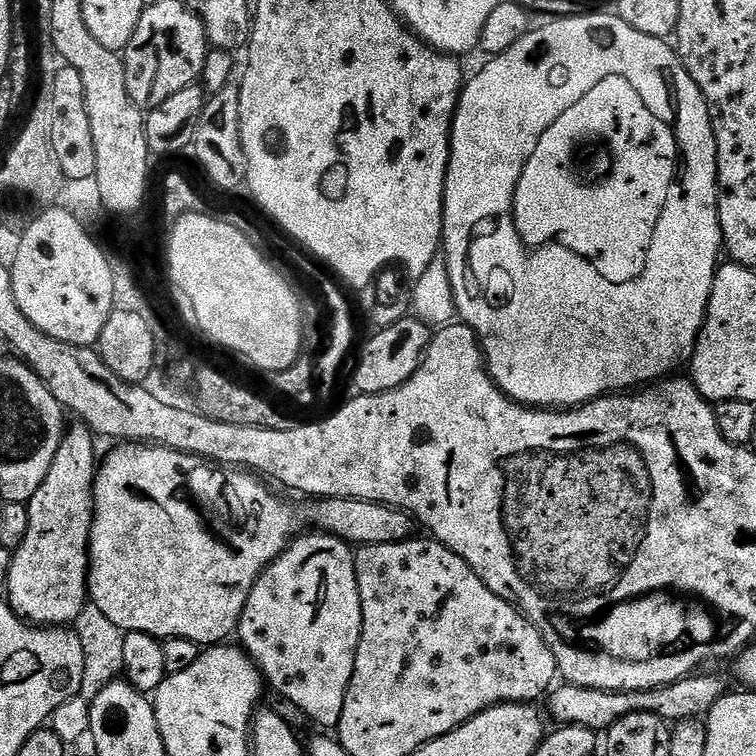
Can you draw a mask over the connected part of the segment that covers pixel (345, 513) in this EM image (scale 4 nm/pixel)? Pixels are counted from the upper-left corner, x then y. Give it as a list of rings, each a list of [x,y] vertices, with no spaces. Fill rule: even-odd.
[[[124,442],[116,448],[108,457],[103,457],[102,463],[97,467],[96,470],[96,481],[94,482],[94,494],[92,495],[92,529],[90,530],[90,542],[88,543],[88,599],[94,607],[106,614],[106,618],[110,618],[110,622],[114,623],[115,626],[121,628],[121,630],[127,634],[130,632],[141,632],[142,634],[150,634],[157,638],[186,638],[190,642],[199,644],[201,646],[216,646],[224,640],[228,635],[235,633],[240,626],[240,619],[242,618],[242,610],[246,606],[246,602],[250,598],[250,590],[256,585],[256,580],[260,575],[269,568],[273,562],[281,556],[289,544],[296,539],[297,536],[301,535],[305,530],[315,530],[318,532],[326,532],[344,541],[349,546],[363,546],[366,544],[397,544],[403,540],[409,539],[413,535],[412,524],[414,528],[413,517],[409,516],[406,512],[401,512],[399,508],[391,508],[388,504],[375,504],[374,502],[366,502],[365,500],[355,500],[354,498],[338,498],[337,500],[329,500],[327,498],[316,498],[311,502],[300,502],[304,504],[296,505],[291,504],[288,500],[279,500],[278,497],[272,496],[272,492],[267,488],[267,483],[259,484],[255,475],[249,474],[244,470],[237,470],[232,466],[221,466],[219,464],[213,464],[209,461],[203,460],[201,456],[191,456],[190,454],[182,454],[181,452],[175,452],[169,448],[162,448],[155,444],[141,444],[139,442]]]

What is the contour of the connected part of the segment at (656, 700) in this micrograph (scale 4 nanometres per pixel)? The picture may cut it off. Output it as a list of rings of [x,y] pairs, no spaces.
[[[693,674],[691,676],[683,676],[678,682],[667,684],[666,686],[658,686],[650,690],[642,690],[641,692],[603,692],[602,690],[594,690],[593,688],[580,688],[577,684],[561,683],[559,686],[551,689],[548,700],[547,715],[556,719],[555,723],[560,726],[569,724],[577,724],[578,726],[586,726],[592,728],[597,734],[603,733],[612,727],[614,722],[618,722],[626,714],[634,714],[635,712],[645,712],[646,714],[654,714],[658,718],[669,722],[679,722],[682,720],[700,720],[707,717],[709,710],[714,706],[714,702],[718,702],[729,691],[730,685],[724,680],[715,680],[712,676],[700,676],[701,674]]]

